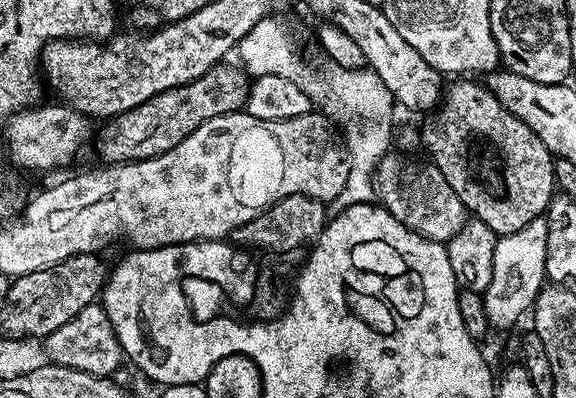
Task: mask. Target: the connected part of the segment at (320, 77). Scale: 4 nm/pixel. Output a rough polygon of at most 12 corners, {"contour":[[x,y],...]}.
{"contour":[[268,16],[239,42],[252,77],[275,74],[345,122],[349,175],[332,213],[372,203],[395,138],[395,99],[371,69],[300,57]]}

